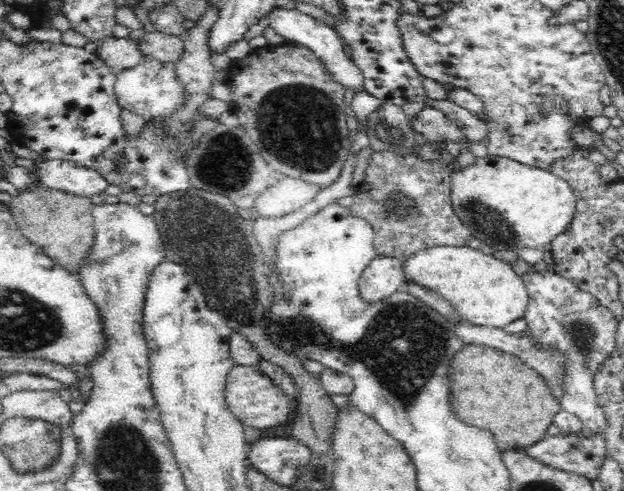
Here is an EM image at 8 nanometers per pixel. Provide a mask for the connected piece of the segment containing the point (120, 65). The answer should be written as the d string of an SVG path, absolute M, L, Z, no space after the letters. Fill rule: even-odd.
M103 38L96 42L100 47L98 57L116 73L137 67L143 59L143 53L136 42L127 38Z

